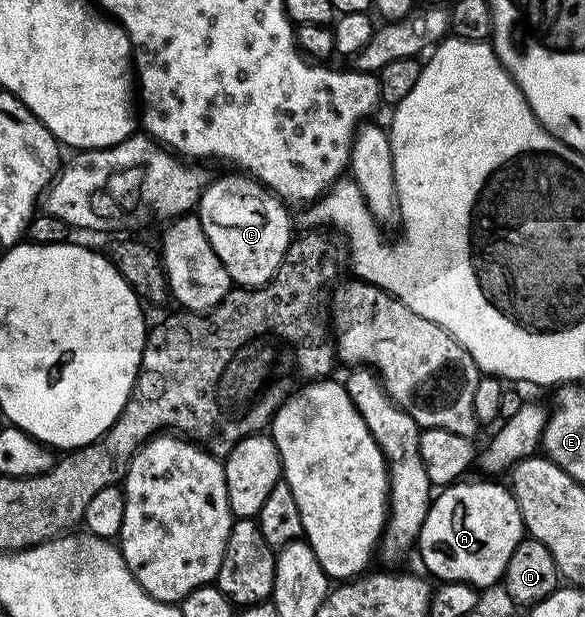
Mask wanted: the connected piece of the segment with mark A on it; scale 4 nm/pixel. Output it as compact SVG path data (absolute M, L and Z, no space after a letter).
M457 480L441 489L432 499L428 515L420 529L418 550L427 573L440 582L469 582L471 586L485 588L501 581L506 572L506 564L510 564L510 556L514 548L526 537L522 512L516 503L511 489L507 485L499 486L499 481L468 482Z

